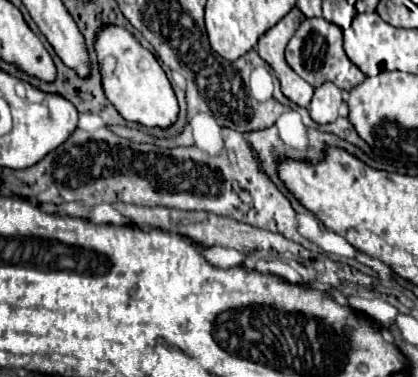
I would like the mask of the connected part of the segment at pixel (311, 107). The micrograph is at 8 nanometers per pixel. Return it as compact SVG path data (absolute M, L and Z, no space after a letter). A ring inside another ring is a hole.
M324 82L316 88L312 102L308 104L308 112L316 124L330 124L338 118L338 110L342 104L342 90L332 84Z

